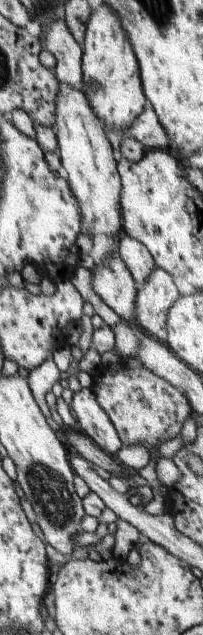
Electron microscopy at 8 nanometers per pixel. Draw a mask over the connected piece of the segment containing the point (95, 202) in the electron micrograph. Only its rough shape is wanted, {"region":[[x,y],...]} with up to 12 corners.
{"region":[[59,83],[55,132],[81,233],[122,228],[121,178],[82,90]]}

